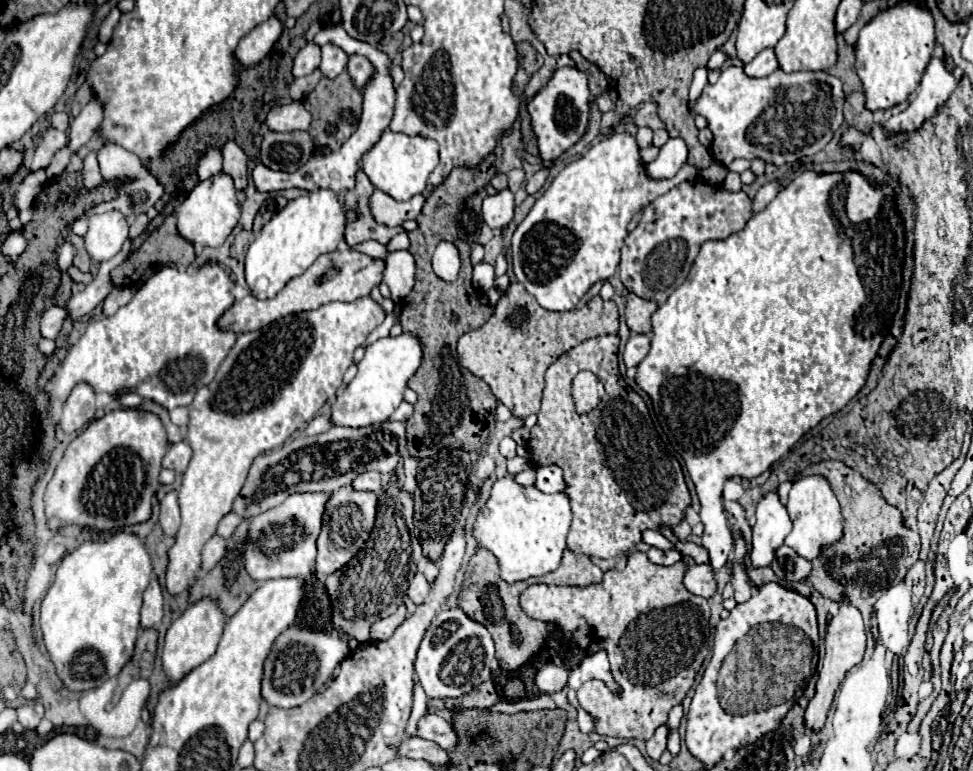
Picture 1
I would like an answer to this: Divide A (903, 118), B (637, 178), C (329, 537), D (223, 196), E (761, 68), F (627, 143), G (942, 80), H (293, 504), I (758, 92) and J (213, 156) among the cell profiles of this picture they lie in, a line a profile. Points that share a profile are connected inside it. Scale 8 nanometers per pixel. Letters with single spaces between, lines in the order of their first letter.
A G
B F
C
D
E
H
I
J

